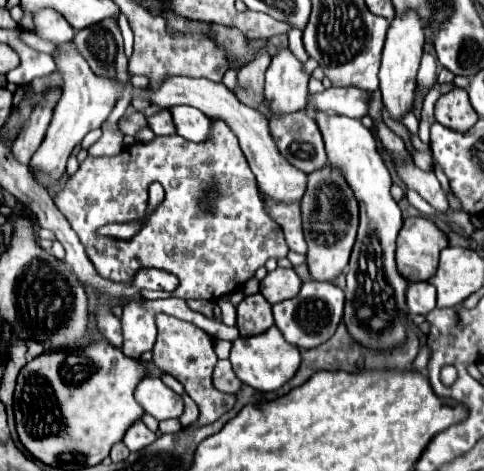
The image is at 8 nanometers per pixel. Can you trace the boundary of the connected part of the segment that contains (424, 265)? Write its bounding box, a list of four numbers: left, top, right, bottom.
[395,216,447,280]

